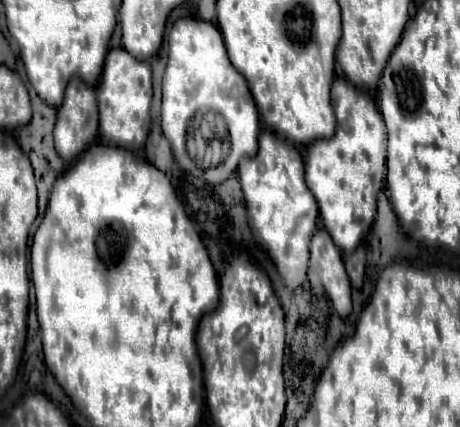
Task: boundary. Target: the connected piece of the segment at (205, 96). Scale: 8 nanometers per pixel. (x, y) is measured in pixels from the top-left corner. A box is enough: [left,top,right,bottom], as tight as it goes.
[162,18,260,184]

